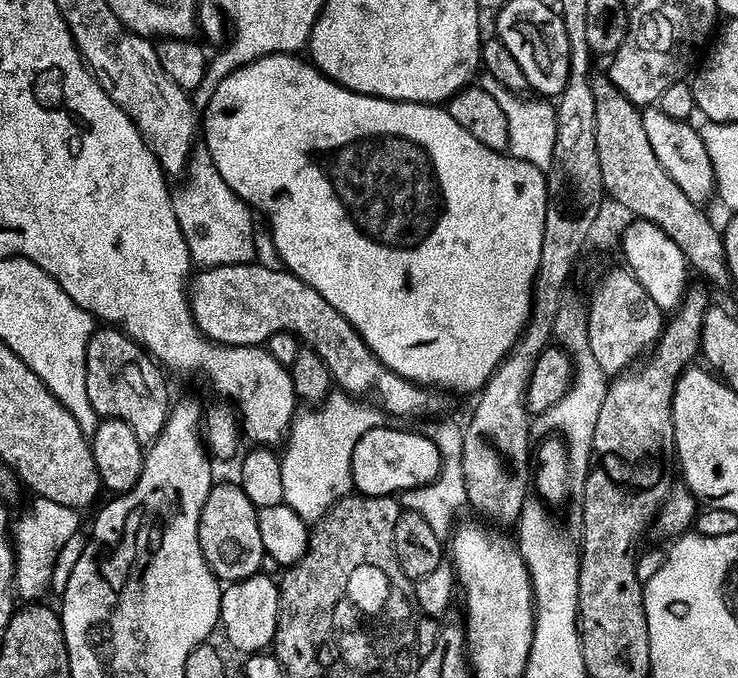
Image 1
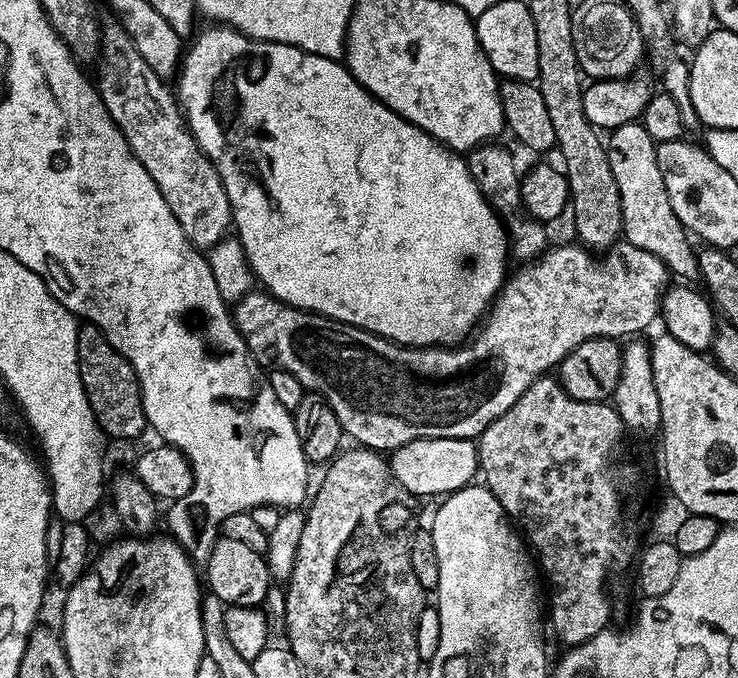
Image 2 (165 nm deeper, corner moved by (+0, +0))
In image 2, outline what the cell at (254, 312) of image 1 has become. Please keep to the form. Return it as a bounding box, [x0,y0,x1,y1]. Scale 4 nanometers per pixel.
[234,242,670,454]

